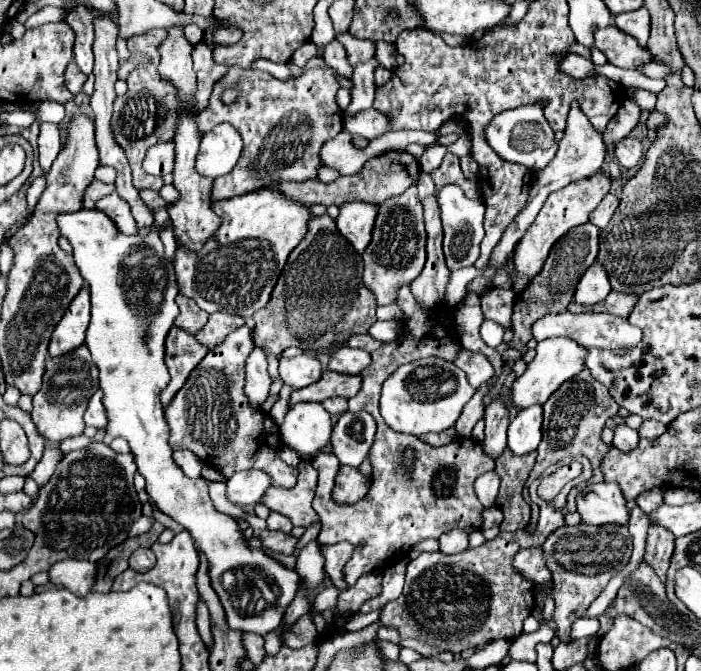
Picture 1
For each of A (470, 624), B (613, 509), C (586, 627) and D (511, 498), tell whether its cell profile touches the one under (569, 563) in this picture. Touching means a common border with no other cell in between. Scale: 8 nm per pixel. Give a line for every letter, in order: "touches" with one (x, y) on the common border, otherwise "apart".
A: touches (553, 532)
B: touches (604, 525)
C: touches (571, 627)
D: apart

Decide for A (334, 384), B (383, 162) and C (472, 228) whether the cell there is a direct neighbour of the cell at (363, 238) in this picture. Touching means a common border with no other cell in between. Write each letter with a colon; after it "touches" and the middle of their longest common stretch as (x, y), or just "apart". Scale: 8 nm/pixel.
A: apart
B: touches (359, 201)
C: apart

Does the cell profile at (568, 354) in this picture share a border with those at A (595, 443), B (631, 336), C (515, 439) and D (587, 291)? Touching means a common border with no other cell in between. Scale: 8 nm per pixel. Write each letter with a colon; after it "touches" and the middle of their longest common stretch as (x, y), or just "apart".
A: touches (562, 384)
B: touches (566, 336)
C: touches (529, 406)
D: apart

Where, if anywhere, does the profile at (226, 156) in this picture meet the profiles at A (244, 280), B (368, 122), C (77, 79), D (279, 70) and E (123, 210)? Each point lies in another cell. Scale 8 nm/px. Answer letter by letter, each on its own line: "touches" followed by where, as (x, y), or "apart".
A: apart
B: apart
C: apart
D: apart
E: apart

